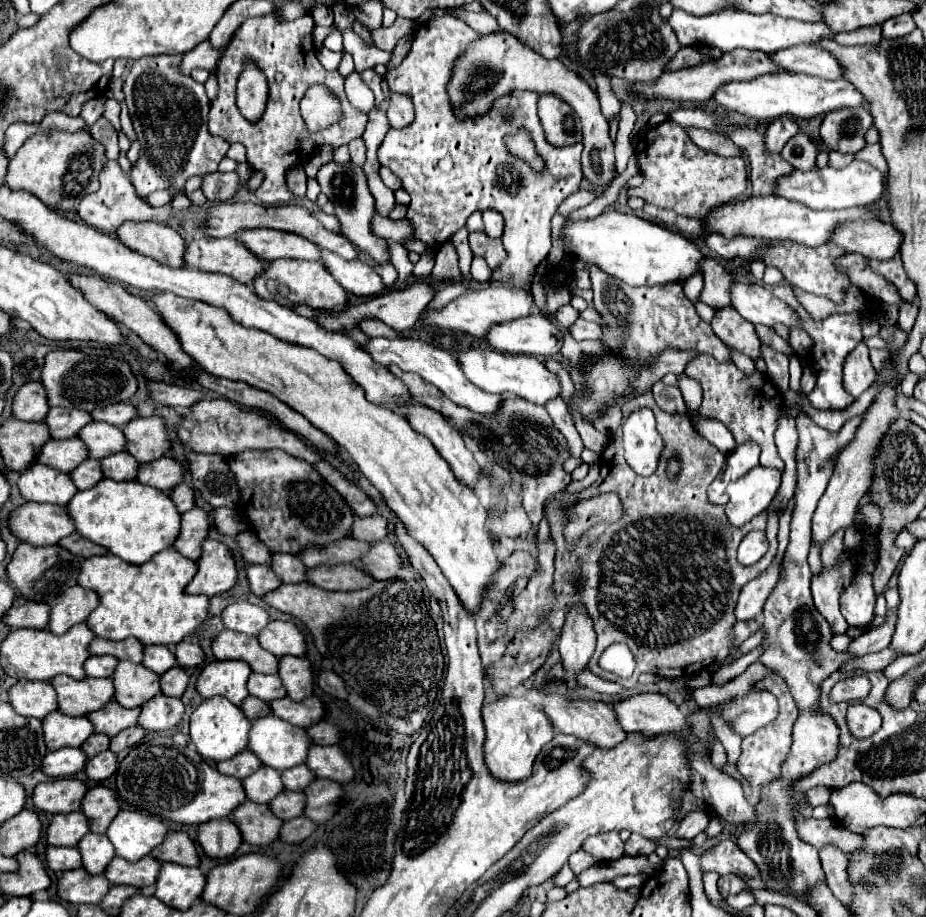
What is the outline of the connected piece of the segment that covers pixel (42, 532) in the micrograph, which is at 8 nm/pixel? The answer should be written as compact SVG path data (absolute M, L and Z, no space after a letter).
M27 502L9 514L7 526L19 542L33 546L53 546L73 532L73 522L69 520L65 506L55 504Z

